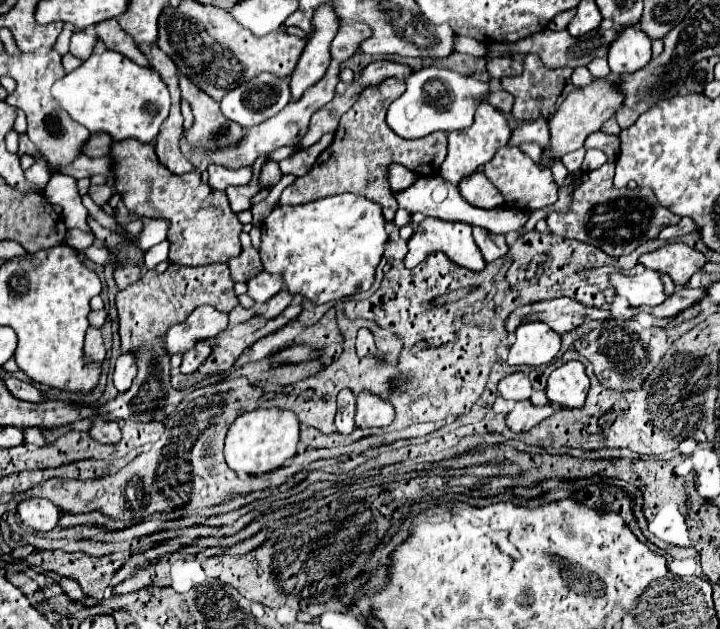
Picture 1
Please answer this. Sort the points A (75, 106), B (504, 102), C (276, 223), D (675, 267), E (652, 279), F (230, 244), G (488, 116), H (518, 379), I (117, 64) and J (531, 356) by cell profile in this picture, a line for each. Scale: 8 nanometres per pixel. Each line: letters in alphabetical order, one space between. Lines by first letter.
A I
B
C
D
E
F
G
H
J

